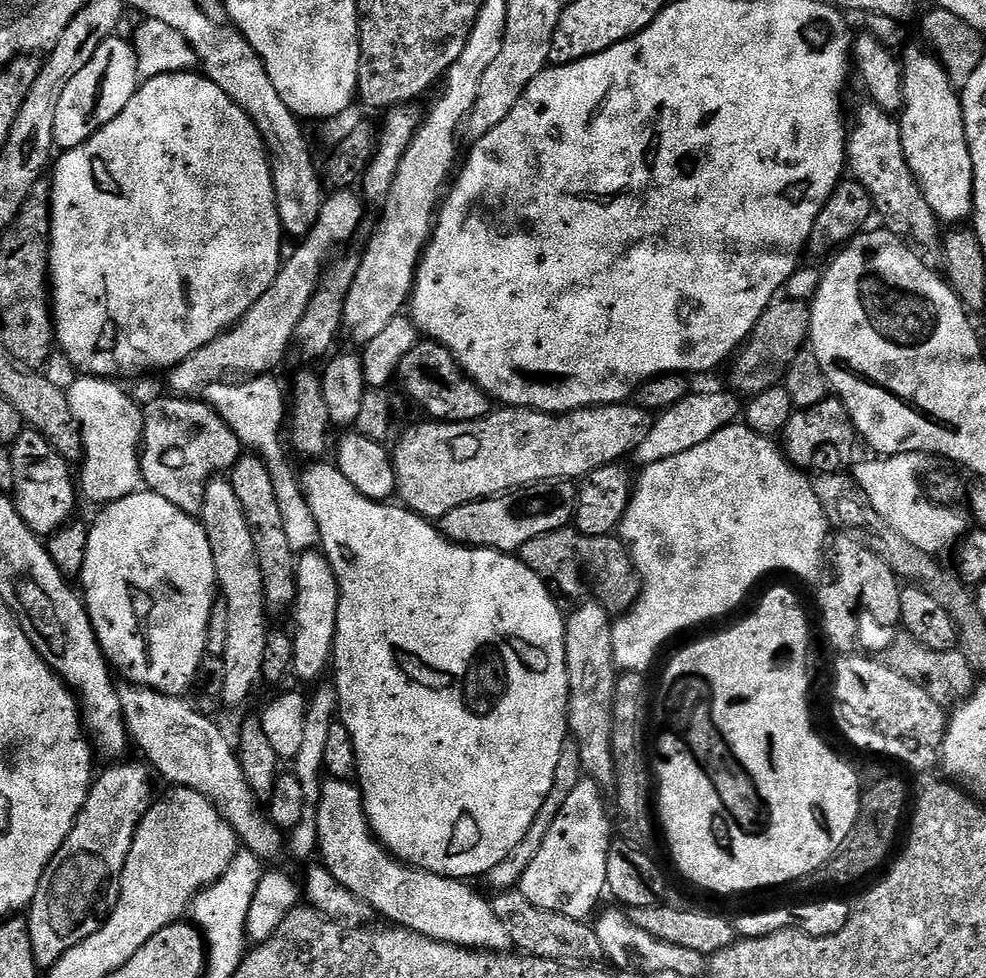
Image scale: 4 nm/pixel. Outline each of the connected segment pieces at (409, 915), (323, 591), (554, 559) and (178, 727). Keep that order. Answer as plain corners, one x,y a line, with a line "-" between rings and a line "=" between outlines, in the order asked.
325,779
321,786
321,802
317,812
318,856
321,856
323,867
350,894
354,894
372,909
373,913
385,916
385,921
393,925
408,928
412,932
422,934
426,938
438,941
439,944
453,944
458,948
470,948
481,952
507,953
512,948
510,934
506,934
506,926
498,922
498,914
494,914
491,903
483,900
471,887
471,883
463,880
452,880
449,876
439,876
433,872
421,872
403,864
396,859
372,834
368,825
368,816
364,813
364,796
355,783
347,784
341,780
=
313,550
297,559
296,603
294,614
294,638
292,640
292,666
295,674
304,682
318,679
329,669
333,640
337,634
338,598
337,579
323,553
=
569,526
530,538
530,542
520,548
518,559
534,570
534,574
541,576
561,597
569,596
575,602
591,598
609,614
630,611
640,597
640,575
636,573
628,547
615,535
583,536
575,527
=
120,682
116,684
116,693
118,702
122,702
124,724
131,743
144,751
143,759
157,773
160,771
169,780
169,785
189,788
210,801
220,817
235,830
237,841
257,860
274,859
280,852
281,829
262,811
246,782
237,749
233,741
231,744
224,737
223,730
215,724
217,721
198,714
187,699
163,696
152,688

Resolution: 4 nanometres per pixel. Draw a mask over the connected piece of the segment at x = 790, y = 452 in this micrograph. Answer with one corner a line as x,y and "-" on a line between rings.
829,398
827,400
823,400
822,402
818,402
818,406
814,406
813,408
801,408
799,410
793,411
790,422
786,422
786,426
784,427
782,433
782,451
784,455
787,456
789,462
791,462
792,465
795,466
795,468
799,468
801,470
809,470
808,468
814,468
813,470
824,470
829,466
834,466
830,464
844,464
848,459
851,458
852,451
855,450
856,444
858,445
858,433
856,431
856,427
854,426
854,422
850,418
850,414
846,410
846,406
838,398

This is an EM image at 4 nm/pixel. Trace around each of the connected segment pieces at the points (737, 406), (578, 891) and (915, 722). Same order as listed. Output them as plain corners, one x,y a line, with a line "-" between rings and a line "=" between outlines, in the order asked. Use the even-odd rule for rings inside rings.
693,391
686,398
682,398
678,406
670,406
666,411
659,413
650,426
650,434
646,434
642,446
636,448
634,460
637,460
637,465
662,462
666,458
686,454
686,450
694,450
694,446
702,446
706,438
714,438
718,430
737,423
739,416
736,415
739,412
741,415
742,400
739,395
728,392
=
581,778
562,810
558,810
546,842
542,842
534,862
526,866
526,874
518,885
518,891
534,906
582,921
587,921
588,915
601,907
600,895
605,895
608,887
606,858
614,843
614,820
611,815
608,817
600,792
603,792
601,785
595,780
=
844,654
844,657
836,664
836,681
832,684
832,696
836,699
836,724
840,727
840,732
853,744
856,748
865,748
868,752
881,752
884,756
893,756
896,760
901,760
904,764
909,764
912,768
924,772
927,768
932,768
941,763
941,752
943,750
944,734
948,729
949,717
946,715
945,709
938,702
934,702
934,698
930,698
930,694
926,694
926,690
922,690
922,686
914,686
914,682
910,682
910,678
902,678
902,674
894,674
894,670
890,670
887,664
879,659
867,660
864,656
852,656
856,654

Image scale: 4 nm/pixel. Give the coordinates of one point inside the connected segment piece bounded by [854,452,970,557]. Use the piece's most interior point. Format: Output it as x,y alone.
891,485

